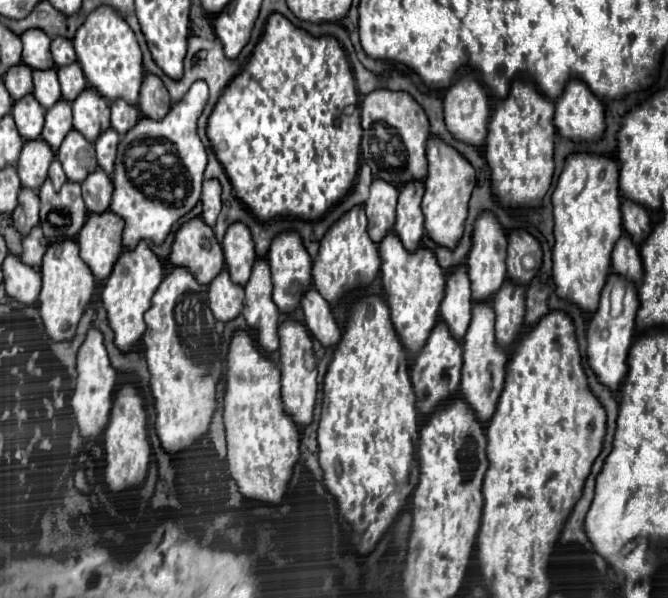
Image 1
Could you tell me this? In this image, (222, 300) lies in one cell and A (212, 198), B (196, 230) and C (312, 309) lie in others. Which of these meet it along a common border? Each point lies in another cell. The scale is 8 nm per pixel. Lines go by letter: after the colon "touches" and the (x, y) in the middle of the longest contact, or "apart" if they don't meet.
A: apart
B: touches (215, 277)
C: apart

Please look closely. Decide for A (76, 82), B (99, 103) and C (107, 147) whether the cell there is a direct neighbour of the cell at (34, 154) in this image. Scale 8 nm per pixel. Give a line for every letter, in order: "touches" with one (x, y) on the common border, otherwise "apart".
A: apart
B: apart
C: apart

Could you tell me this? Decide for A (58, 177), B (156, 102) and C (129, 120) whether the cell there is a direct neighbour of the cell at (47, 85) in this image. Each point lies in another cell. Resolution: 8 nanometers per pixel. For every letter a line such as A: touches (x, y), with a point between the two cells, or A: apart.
A: apart
B: apart
C: apart

